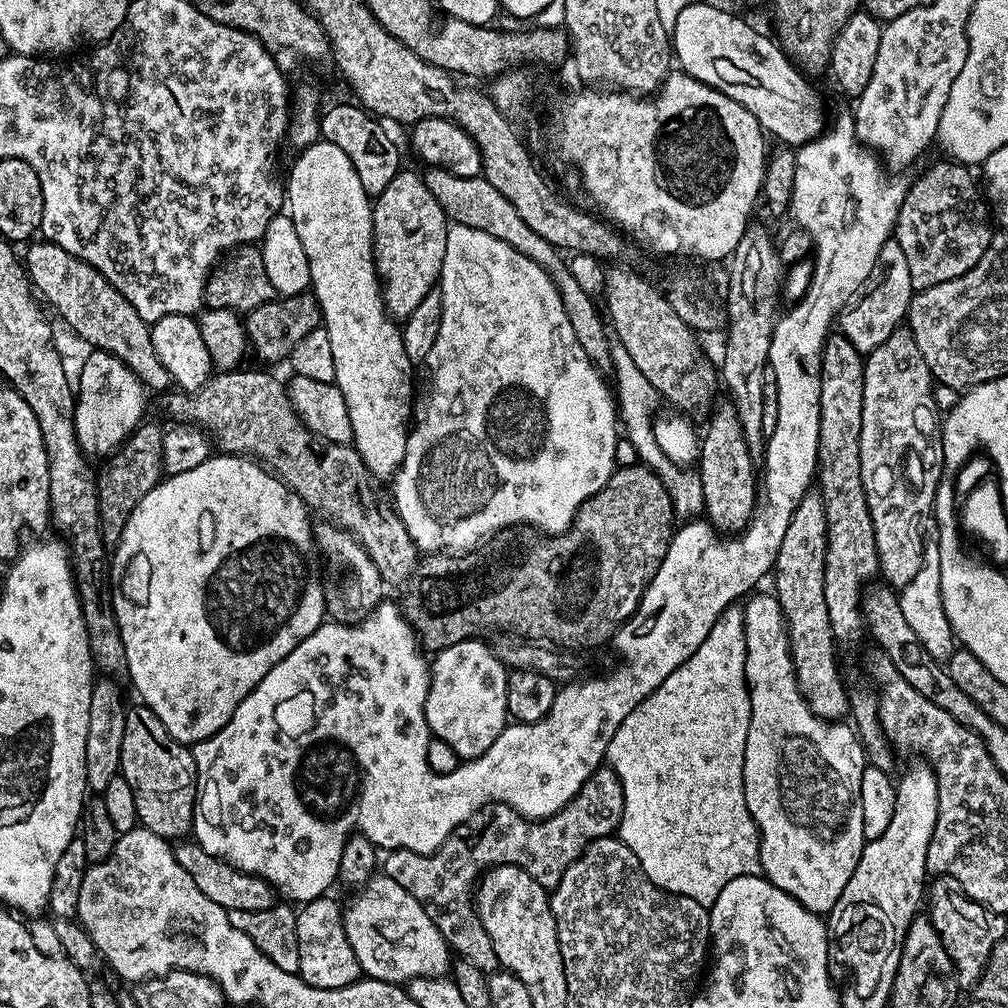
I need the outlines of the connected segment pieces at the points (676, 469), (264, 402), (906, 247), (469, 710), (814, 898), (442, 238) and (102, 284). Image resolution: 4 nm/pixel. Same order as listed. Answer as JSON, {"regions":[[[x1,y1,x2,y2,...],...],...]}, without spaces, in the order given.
{"regions":[[[615,338,611,339,611,364,614,377,616,376,614,396,624,436,634,445,639,463,658,474,659,480,671,496,673,513,682,520,695,517,704,509,701,478,693,469,674,463,660,448,655,436,653,415,648,415,648,400,655,398,655,389,650,386,650,382,642,374,642,370,639,370,638,366,635,365,634,360,627,353,626,348,622,346,620,340]],[[220,370,213,374,195,394,172,390,167,393,164,408,177,424,186,424,204,429,214,437,214,444,221,453,243,454,255,458,263,464,273,476,280,479,291,492,297,492,300,499,313,513,321,512,333,520,337,529,349,532,366,550,366,554,378,566,385,585,403,585,411,580,418,563,418,549,410,538,406,526,391,507,380,505,380,496,376,493,377,481,362,462,352,444,331,444,316,436,300,420,300,415,288,397,285,381,271,376,268,372,240,372,241,370]],[[943,158,932,164,917,180,908,185,908,193,898,210,898,218,894,229,894,239,902,246,902,254,906,254,906,262,910,266,910,278,913,289,929,288,938,282,946,282,950,278,958,278,966,274,986,254,994,235,994,224,990,219,990,209,978,187,978,180,971,176,969,169,959,162]],[[473,638,454,642,454,646,446,646,435,653,430,660,428,674,428,693,426,694,426,722,429,733,435,739,446,742,454,754,458,754,461,761,478,758,502,734,502,730,509,723,508,707,506,706,506,686,508,685,509,669,492,653,483,639]],[[772,594,755,596,743,605,750,694,744,793,746,810,760,831,760,872,806,910,827,914,846,890,866,843,862,830,864,746,847,723,829,722,812,713,798,690,780,602]],[[401,170,382,190,382,194,375,197,372,206,372,249,376,260,376,273,380,276,382,291,384,294,384,308,388,315,397,322,402,322,437,287,440,271,442,270,442,258,446,258,446,234,450,221,445,216,442,206,426,190,426,182,418,171,408,172]],[[35,242,27,245,28,253,22,259,28,270,28,278,33,289,46,301,47,307,57,312,86,343,93,349,108,352,118,358,144,384,145,389,169,387,168,371,158,362,158,354,154,354,152,329,142,318,138,318,138,310,114,290,111,282,101,272,94,270,82,258,74,258,62,246,47,242]]]}

